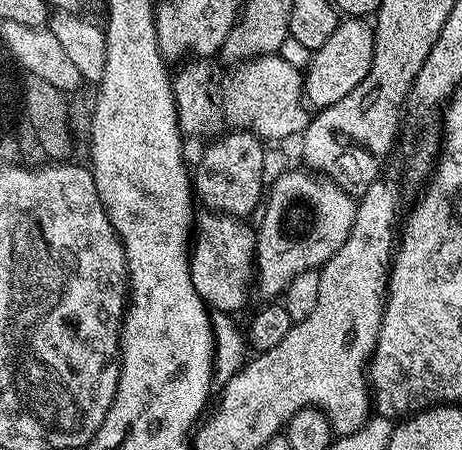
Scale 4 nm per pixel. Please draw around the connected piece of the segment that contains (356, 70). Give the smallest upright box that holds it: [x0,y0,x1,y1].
[304,19,372,111]

